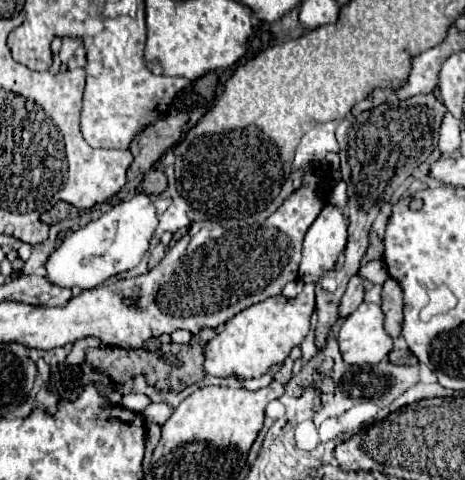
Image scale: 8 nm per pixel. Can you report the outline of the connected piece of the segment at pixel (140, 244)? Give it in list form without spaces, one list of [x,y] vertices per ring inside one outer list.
[[[139,192],[131,200],[115,204],[109,212],[101,214],[97,220],[91,220],[77,232],[71,232],[47,260],[47,278],[63,288],[95,288],[107,278],[135,268],[147,252],[155,228],[157,210],[151,198]]]

